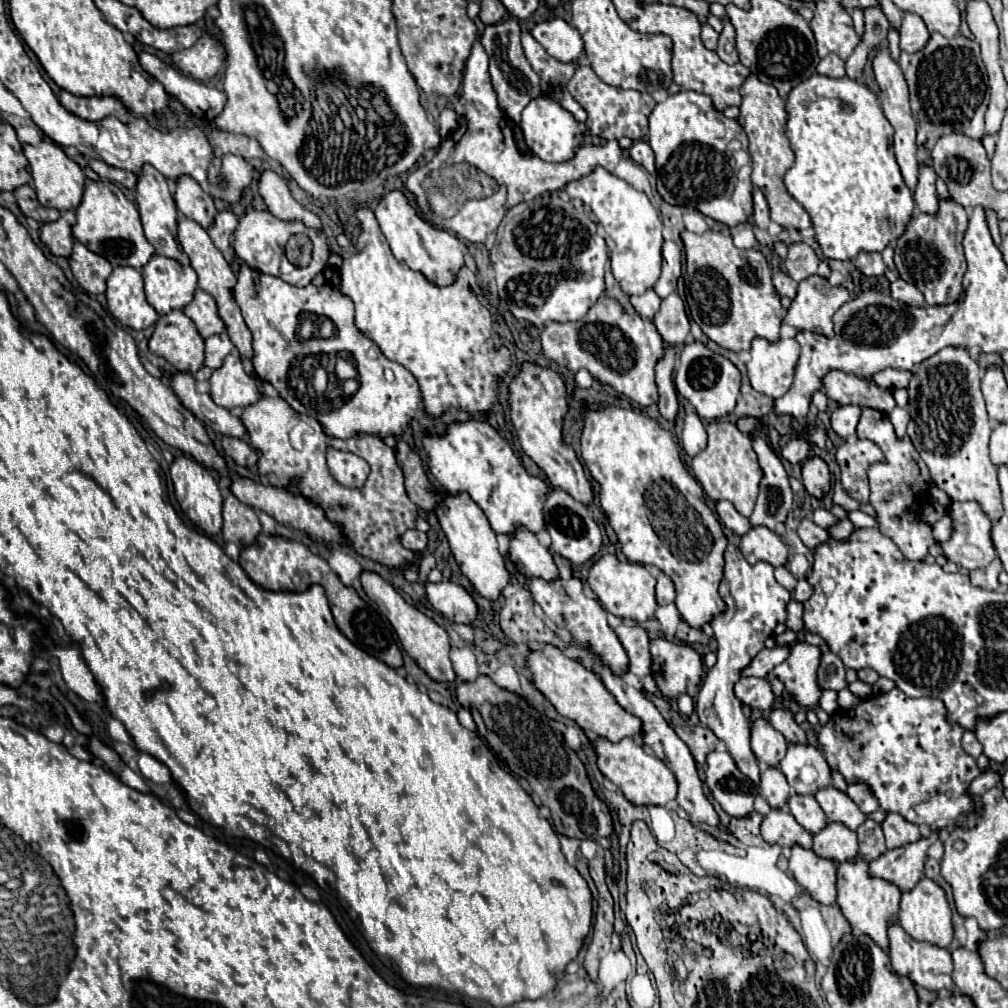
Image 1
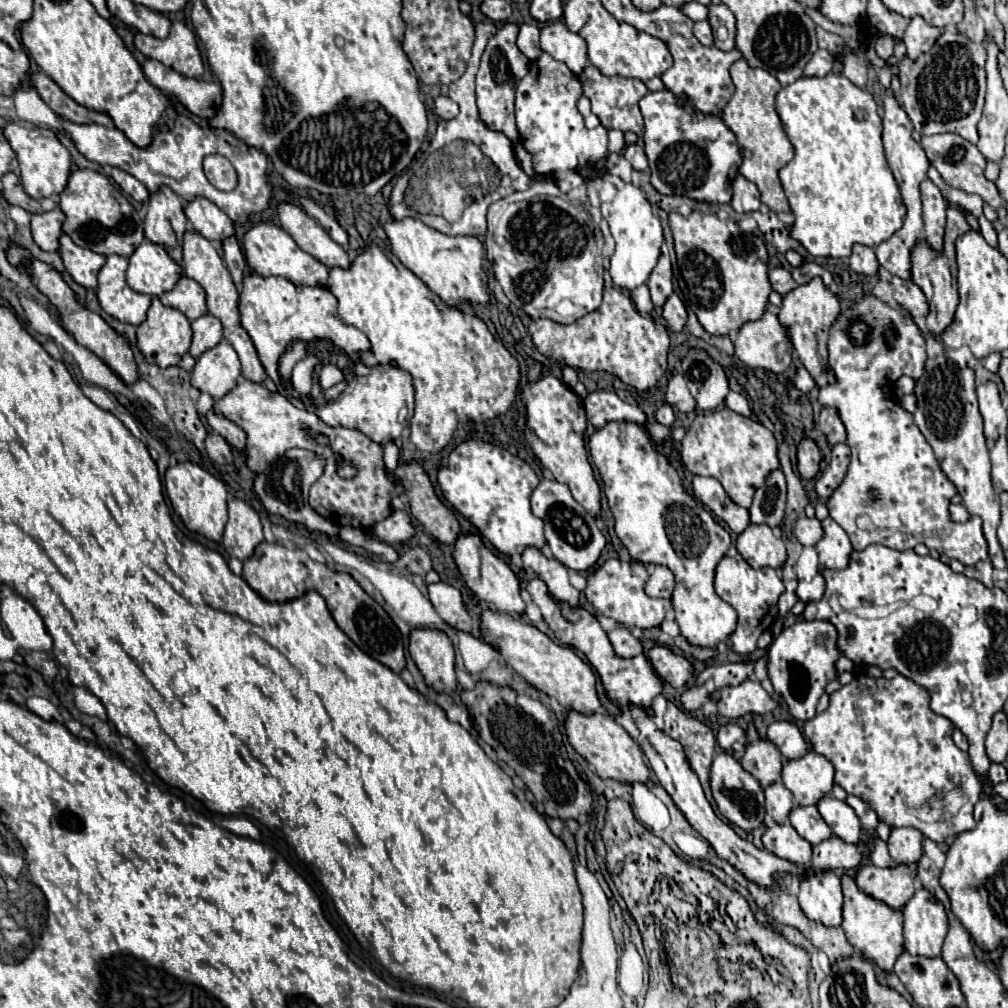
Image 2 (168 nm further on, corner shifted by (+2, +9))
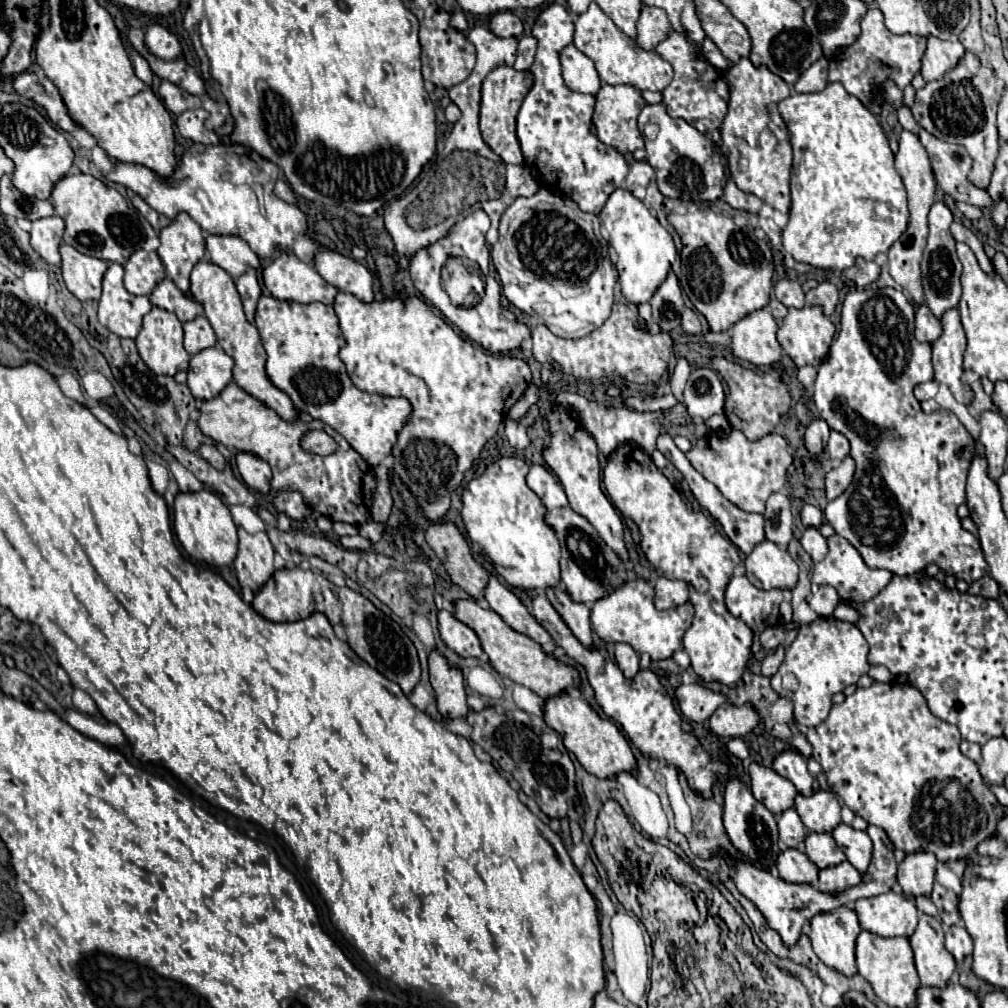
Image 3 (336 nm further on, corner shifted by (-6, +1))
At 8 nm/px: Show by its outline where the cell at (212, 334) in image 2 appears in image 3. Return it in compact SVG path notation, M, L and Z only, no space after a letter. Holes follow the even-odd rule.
M199 314L195 320L183 322L183 332L185 332L183 346L189 354L197 354L203 348L211 348L217 342L213 328L203 314Z

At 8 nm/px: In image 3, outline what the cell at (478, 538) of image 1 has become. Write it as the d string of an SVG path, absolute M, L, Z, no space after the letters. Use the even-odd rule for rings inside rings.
M491 576L487 582L485 600L489 602L489 608L495 610L515 632L529 636L531 640L541 644L545 654L553 656L555 644L549 632L529 614L529 610L521 604L521 600L497 580L497 576Z

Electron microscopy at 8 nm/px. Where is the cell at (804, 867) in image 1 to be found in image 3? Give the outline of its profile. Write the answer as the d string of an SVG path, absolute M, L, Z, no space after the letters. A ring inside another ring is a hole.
M841 906L811 920L811 944L819 960L851 978L857 974L855 940L861 928L853 910Z

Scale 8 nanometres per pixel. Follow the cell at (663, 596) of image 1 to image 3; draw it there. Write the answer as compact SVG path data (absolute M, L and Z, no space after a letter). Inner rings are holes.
M659 576L655 582L655 606L659 610L675 608L679 604L685 604L689 600L687 596L687 584L683 580L669 580L665 576Z

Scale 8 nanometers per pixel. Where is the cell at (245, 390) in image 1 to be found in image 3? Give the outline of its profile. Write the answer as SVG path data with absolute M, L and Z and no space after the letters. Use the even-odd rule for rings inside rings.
M217 346L197 352L189 360L187 386L197 400L215 398L231 382L233 360Z

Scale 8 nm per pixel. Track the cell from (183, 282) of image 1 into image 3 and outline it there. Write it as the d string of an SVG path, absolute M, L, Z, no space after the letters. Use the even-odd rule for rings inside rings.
M137 250L129 256L125 262L125 276L123 276L123 286L131 294L143 294L149 296L155 284L165 276L163 274L163 264L157 256L157 252L145 252Z

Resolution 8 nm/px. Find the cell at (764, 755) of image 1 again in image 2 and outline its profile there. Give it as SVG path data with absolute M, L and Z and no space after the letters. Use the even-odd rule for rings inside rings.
M767 738L749 742L741 758L741 766L747 772L751 772L761 782L761 786L779 780L781 764L783 764L783 756L779 748L775 748L775 744L771 744L771 740Z

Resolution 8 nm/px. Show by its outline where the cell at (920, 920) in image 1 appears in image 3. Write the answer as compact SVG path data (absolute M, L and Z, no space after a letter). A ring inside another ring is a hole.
M921 916L909 942L915 954L915 968L921 984L929 988L945 988L955 972L955 958L943 946L943 932L935 932L929 924L929 916Z

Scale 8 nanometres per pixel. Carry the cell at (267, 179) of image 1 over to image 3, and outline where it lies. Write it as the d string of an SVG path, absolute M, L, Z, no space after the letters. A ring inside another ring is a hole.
M323 250L315 258L315 270L337 290L353 294L365 304L373 302L373 276L361 262L333 250Z

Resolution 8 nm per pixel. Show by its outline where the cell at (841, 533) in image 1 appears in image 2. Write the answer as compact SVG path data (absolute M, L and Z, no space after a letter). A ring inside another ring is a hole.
M869 294L863 296L853 312L833 324L829 336L829 364L835 372L835 382L821 388L819 402L839 410L847 428L851 462L843 484L827 500L829 516L835 522L831 518L823 520L825 534L817 542L819 568L841 570L847 566L853 548L865 550L873 542L895 548L895 512L899 510L907 512L907 516L899 516L899 548L909 550L921 542L947 558L961 560L965 566L987 560L987 540L983 538L979 516L971 516L963 524L949 520L947 508L951 496L955 496L955 486L943 474L931 446L913 424L913 416L897 400L887 400L881 390L889 380L899 380L901 376L918 380L922 376L927 354L919 328ZM853 318L865 320L871 328L869 342L861 348L853 346L845 336L845 328Z

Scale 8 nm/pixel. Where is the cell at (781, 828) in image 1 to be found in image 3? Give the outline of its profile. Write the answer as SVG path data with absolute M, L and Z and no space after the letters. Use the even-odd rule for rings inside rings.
M787 848L779 854L777 860L779 876L791 884L811 884L815 886L815 880L819 880L819 868L811 864L811 860L801 852Z

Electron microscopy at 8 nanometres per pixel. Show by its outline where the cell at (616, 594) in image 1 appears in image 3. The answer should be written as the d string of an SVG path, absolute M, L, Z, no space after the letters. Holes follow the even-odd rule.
M645 580L627 582L611 596L601 598L591 608L591 626L603 642L625 642L637 654L649 654L651 660L667 660L681 650L681 638L693 622L693 604L657 610L653 604L653 588Z

